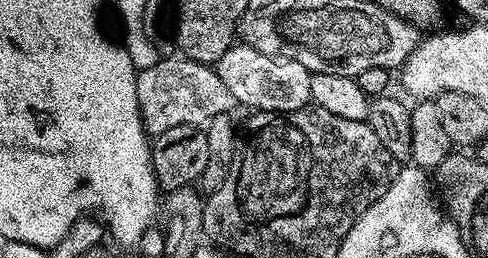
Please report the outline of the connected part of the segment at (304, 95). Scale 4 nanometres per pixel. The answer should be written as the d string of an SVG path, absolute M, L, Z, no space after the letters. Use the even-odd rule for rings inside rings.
M234 43L223 56L216 61L215 68L219 79L231 91L238 106L246 105L249 109L262 109L268 115L294 113L310 104L311 79L308 64L293 57L272 57L255 51L255 47L244 43Z

